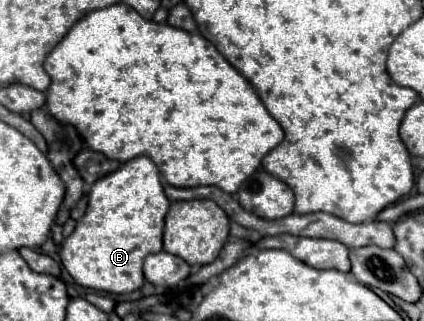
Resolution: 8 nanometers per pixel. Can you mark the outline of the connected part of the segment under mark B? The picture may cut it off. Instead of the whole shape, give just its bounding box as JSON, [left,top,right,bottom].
[60,156,170,294]

